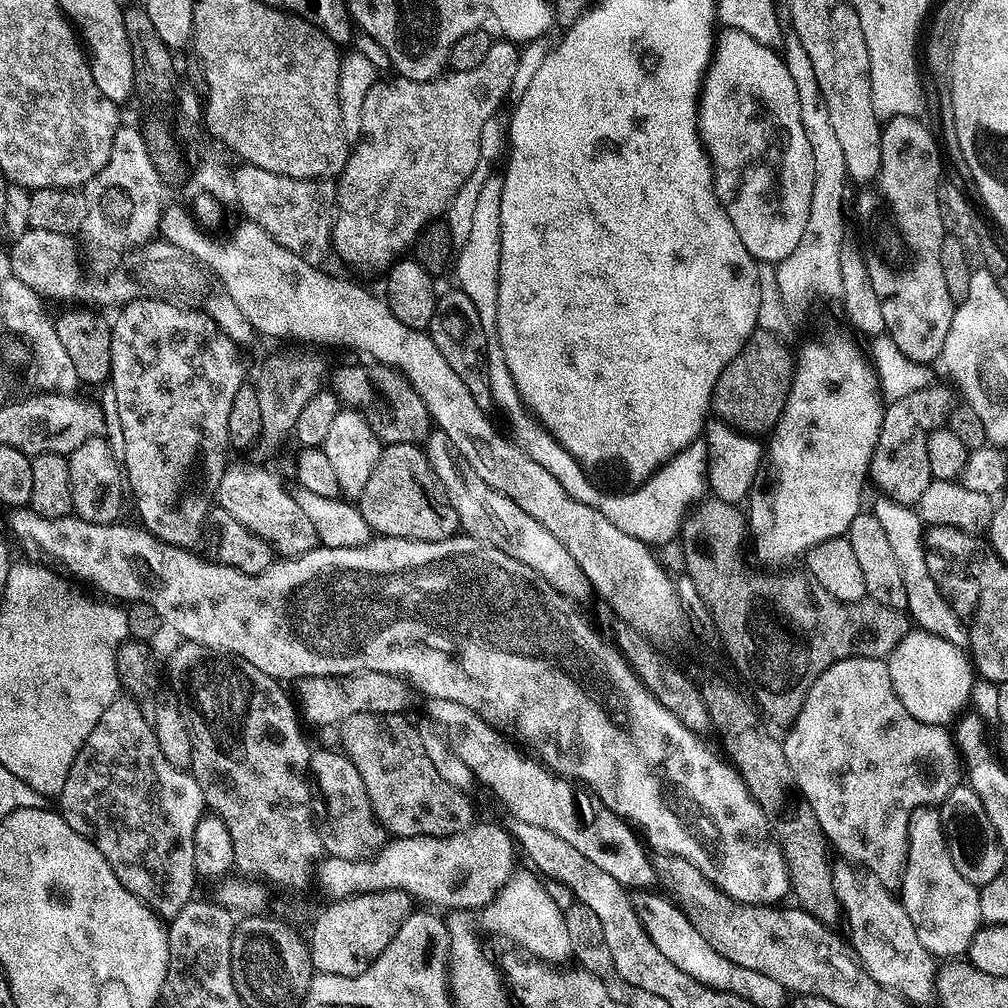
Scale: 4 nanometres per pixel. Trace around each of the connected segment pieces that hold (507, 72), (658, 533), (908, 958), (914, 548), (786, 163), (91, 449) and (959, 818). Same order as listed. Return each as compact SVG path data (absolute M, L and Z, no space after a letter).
M503 38L497 39L490 46L490 54L486 54L485 60L479 66L474 66L474 70L465 72L449 71L447 74L441 74L435 80L406 80L395 78L389 84L378 82L370 86L370 94L366 94L366 102L362 102L362 130L359 140L355 141L351 149L348 161L343 172L338 177L338 183L335 185L336 203L338 211L334 216L332 225L332 248L348 264L369 264L376 268L379 264L388 266L397 258L403 257L404 252L413 247L416 243L420 231L428 224L439 221L448 211L459 188L471 176L471 172L478 165L480 158L480 139L482 138L482 128L486 122L497 115L500 103L508 100L508 91L510 82L514 82L514 73L518 71L518 62L520 61L520 48L513 41Z
M492 174L485 180L482 192L475 204L474 219L471 225L470 238L463 247L455 253L454 270L456 268L456 280L459 291L470 298L477 311L478 322L482 324L486 344L486 371L488 373L488 385L492 391L492 403L498 409L508 414L512 422L515 443L520 445L522 451L542 470L547 470L558 486L570 498L578 502L586 502L586 506L594 506L622 534L630 534L638 538L644 545L668 544L677 539L680 534L680 523L684 520L686 511L691 509L701 500L705 499L708 487L708 451L704 439L690 442L688 448L684 448L674 458L670 458L648 480L636 485L631 490L605 490L594 486L594 482L584 472L584 466L574 459L570 450L566 450L550 434L548 429L537 420L531 408L525 404L520 396L518 386L514 384L514 378L510 374L510 366L506 366L506 354L502 350L498 333L496 331L496 319L498 318L498 286L500 285L500 259L502 258L502 186L504 177L500 174Z
M833 863L830 868L833 892L839 904L839 911L842 913L843 923L848 923L847 943L860 967L870 974L870 978L874 978L874 982L889 988L909 1005L933 1003L936 994L938 960L926 950L926 946L922 946L922 942L918 942L916 924L910 918L910 914L906 914L903 904L894 895L893 889L887 888L878 877L855 864L839 863Z
M880 498L874 507L874 514L886 530L886 538L894 549L894 558L898 558L902 578L906 582L907 615L914 621L917 629L941 636L946 642L957 646L967 645L968 632L958 618L958 614L948 604L948 599L940 593L930 570L926 566L928 553L924 547L925 525L909 505L899 504L887 498Z
M724 28L716 37L712 62L704 76L698 123L700 139L712 162L716 197L734 222L742 246L760 264L781 264L802 239L806 218L810 218L810 198L814 198L814 154L810 154L810 142L806 142L806 130L802 130L798 90L794 90L794 78L786 70L783 55L754 42L748 34Z
M103 435L90 437L78 449L67 455L70 466L70 490L72 511L86 522L115 524L121 519L120 511L126 504L126 480L122 475L122 464L112 453L113 445Z
M958 786L950 790L950 794L946 794L946 798L938 805L938 811L944 841L958 874L962 874L962 878L977 886L983 886L986 882L998 878L998 874L1005 871L1006 854L986 814L986 806L982 806L978 794L974 794L974 790L970 787Z

